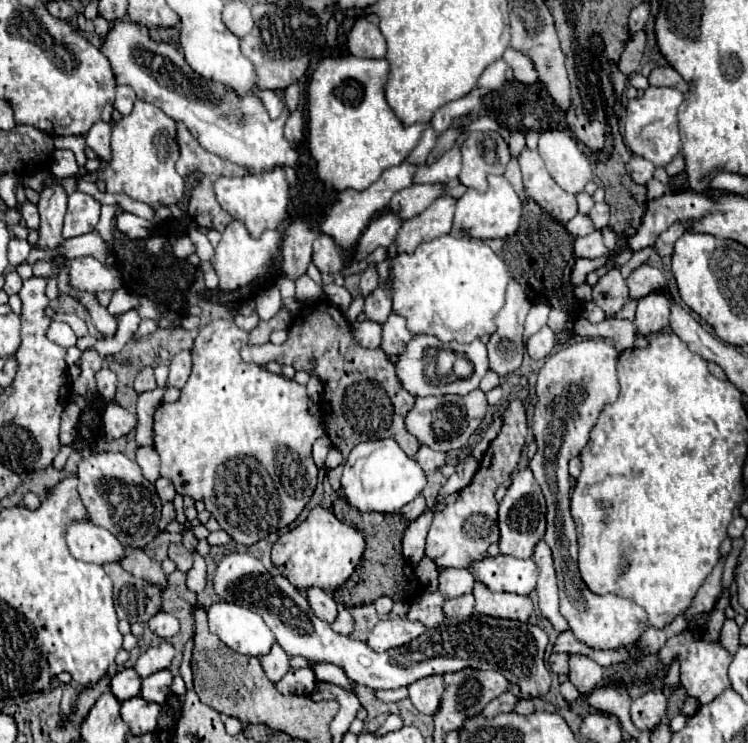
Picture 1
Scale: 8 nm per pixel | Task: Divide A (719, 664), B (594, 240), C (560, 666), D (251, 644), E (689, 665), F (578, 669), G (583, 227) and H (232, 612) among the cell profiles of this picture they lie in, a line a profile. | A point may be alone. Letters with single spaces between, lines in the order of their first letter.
A E
B
C
D H
F
G

